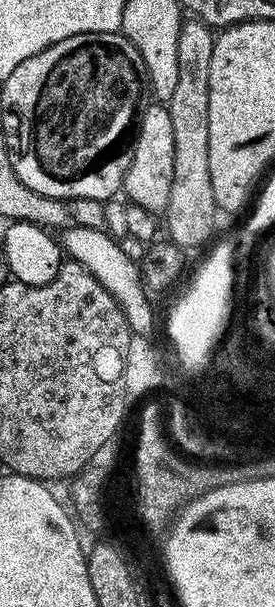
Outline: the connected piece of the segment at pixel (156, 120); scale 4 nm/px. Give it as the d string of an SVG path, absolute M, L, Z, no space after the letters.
M150 104L142 112L138 125L138 135L134 145L132 164L122 181L122 190L127 194L139 211L165 211L172 184L172 164L176 152L175 140L172 137L172 116L169 105Z

